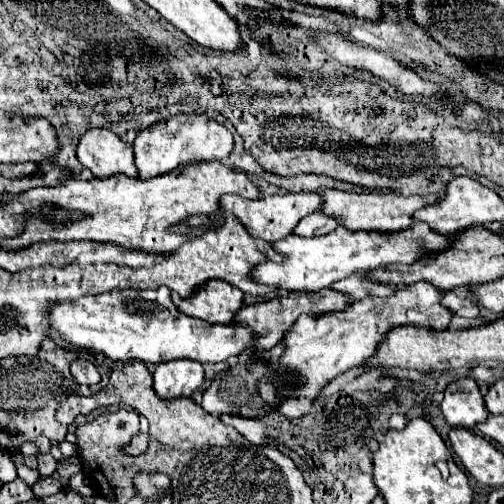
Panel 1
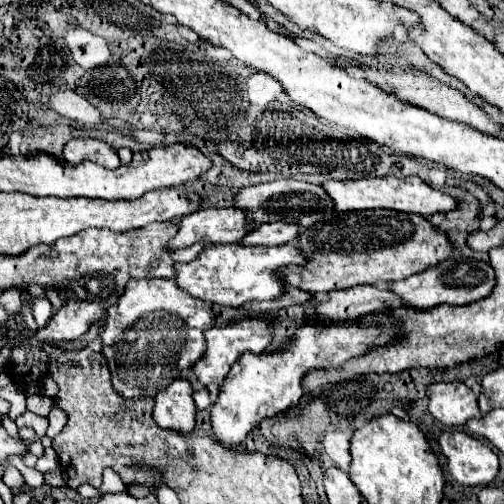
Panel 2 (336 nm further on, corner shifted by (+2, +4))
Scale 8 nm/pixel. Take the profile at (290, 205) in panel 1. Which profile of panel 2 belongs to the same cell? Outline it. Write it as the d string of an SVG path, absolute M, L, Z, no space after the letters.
M234 207L200 209L182 217L180 231L176 233L174 241L168 243L168 247L182 249L202 239L210 243L238 243L252 229L254 223L246 221L246 213L238 213Z

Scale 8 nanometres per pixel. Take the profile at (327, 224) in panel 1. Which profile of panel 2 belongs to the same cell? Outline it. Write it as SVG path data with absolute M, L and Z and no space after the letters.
M282 221L266 223L254 229L250 235L242 239L242 245L284 245L294 243L298 239L300 227L298 225L286 225Z

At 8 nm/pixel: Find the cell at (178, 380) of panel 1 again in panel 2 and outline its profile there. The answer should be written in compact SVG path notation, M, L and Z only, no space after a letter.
M178 377L164 391L154 397L154 421L164 429L190 433L194 429L196 405L192 401L190 381Z

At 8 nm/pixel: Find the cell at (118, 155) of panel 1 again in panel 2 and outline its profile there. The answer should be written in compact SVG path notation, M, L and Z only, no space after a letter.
M78 137L70 139L64 147L64 161L68 165L78 165L80 161L94 161L106 169L118 169L120 167L120 157L116 151L100 139L90 139L90 137Z

